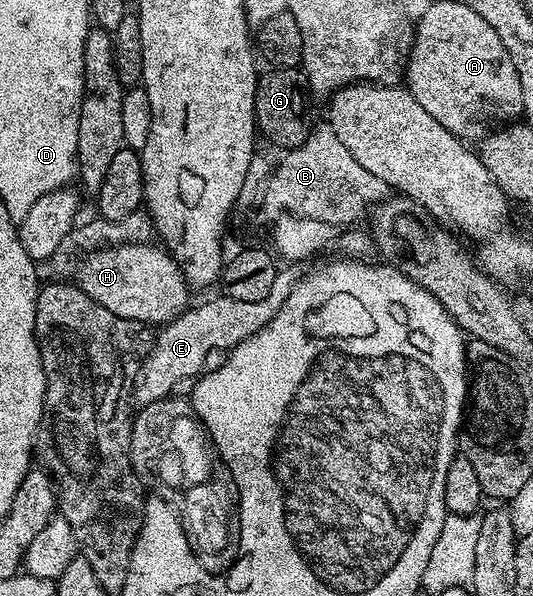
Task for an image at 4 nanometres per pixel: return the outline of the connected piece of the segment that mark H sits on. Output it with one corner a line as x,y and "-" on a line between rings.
154,242
121,243
93,251
79,267
77,286
97,305
125,317
129,321
148,325
171,323
189,307
189,284
179,263
170,251

